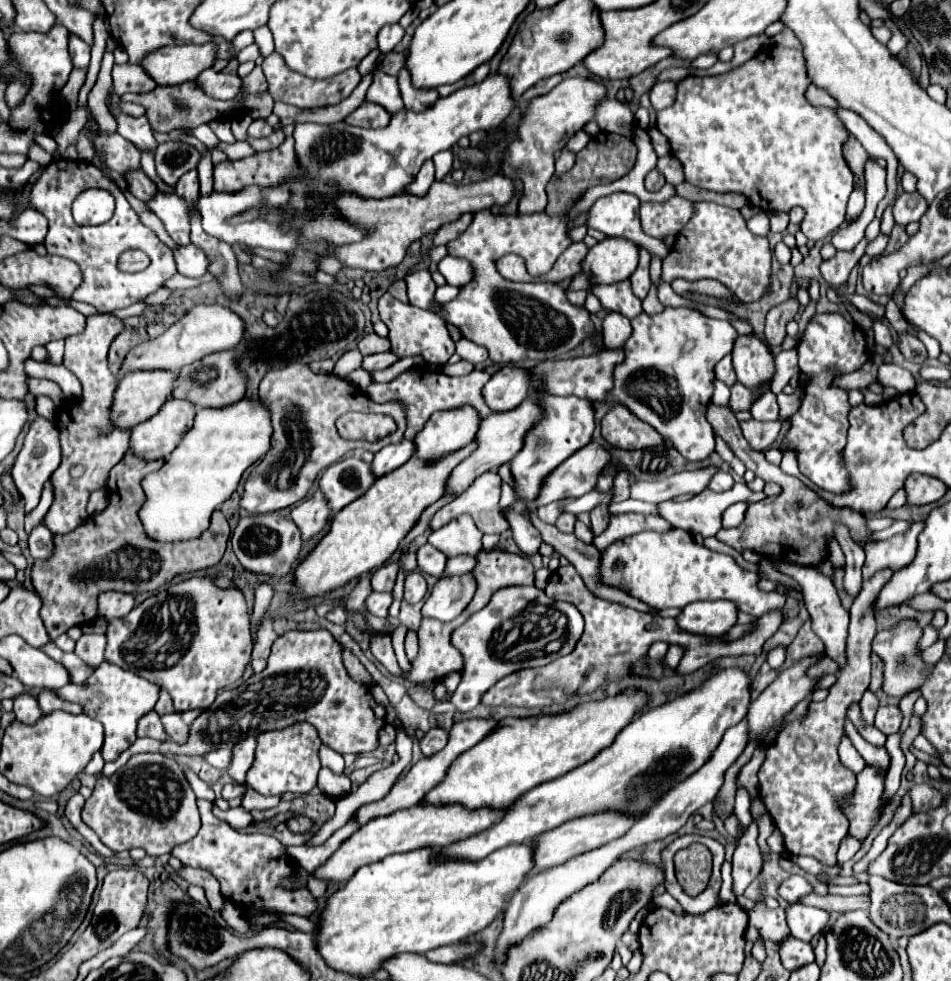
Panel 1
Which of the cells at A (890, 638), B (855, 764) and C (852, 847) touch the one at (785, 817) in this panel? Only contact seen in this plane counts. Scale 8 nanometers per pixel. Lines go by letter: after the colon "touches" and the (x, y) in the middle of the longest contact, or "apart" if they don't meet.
A: touches (871, 641)
B: touches (841, 760)
C: touches (838, 847)

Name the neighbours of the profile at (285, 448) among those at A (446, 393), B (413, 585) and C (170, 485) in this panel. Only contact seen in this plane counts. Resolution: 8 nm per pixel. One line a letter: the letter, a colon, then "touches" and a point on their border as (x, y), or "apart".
A: touches (388, 401)
B: apart
C: touches (270, 424)

